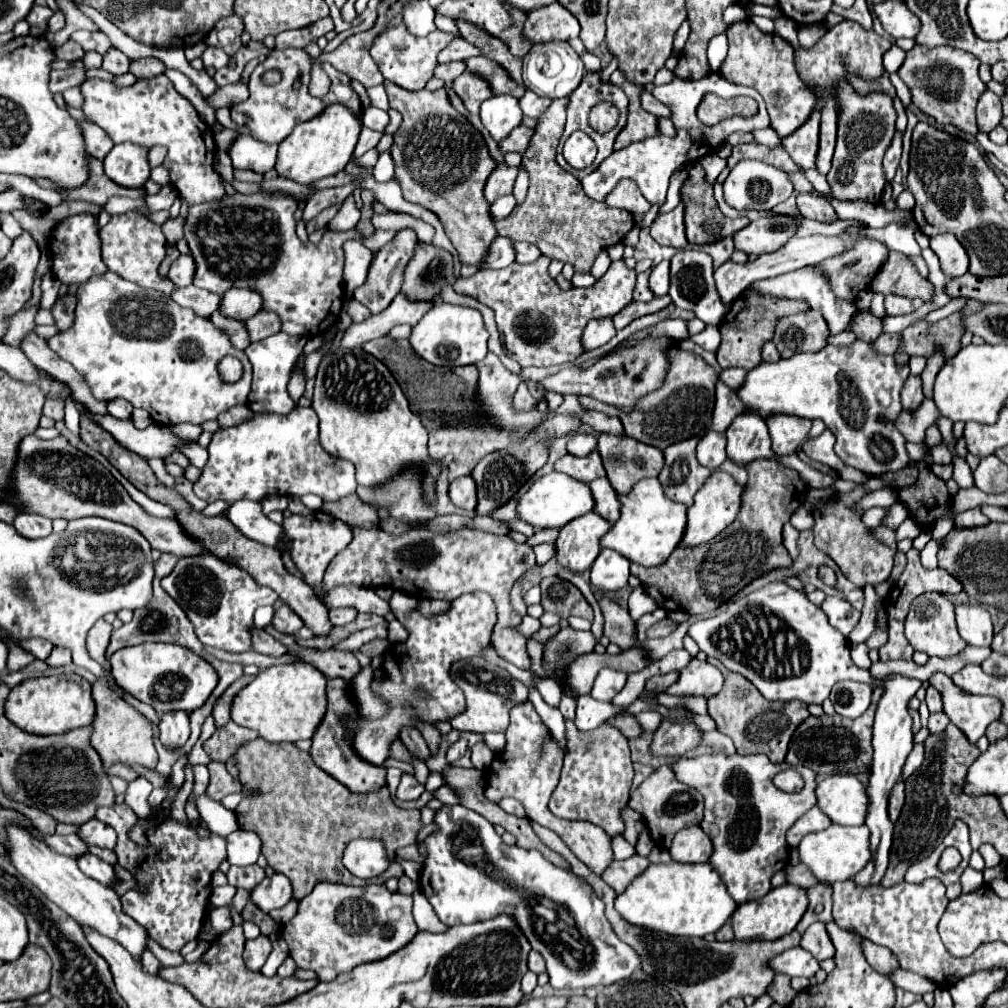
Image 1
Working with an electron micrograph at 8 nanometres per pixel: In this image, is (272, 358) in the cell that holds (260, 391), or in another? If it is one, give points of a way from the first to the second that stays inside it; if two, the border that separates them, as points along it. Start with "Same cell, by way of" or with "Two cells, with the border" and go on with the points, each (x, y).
Same cell, by way of (271, 375)

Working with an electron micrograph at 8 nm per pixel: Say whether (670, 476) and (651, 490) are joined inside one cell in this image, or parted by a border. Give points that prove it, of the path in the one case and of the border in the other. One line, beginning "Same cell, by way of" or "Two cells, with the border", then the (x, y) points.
Two cells, with the border (658, 478), (658, 480), (661, 482), (661, 485), (663, 486), (665, 495), (669, 497), (669, 499), (684, 503), (688, 506)

